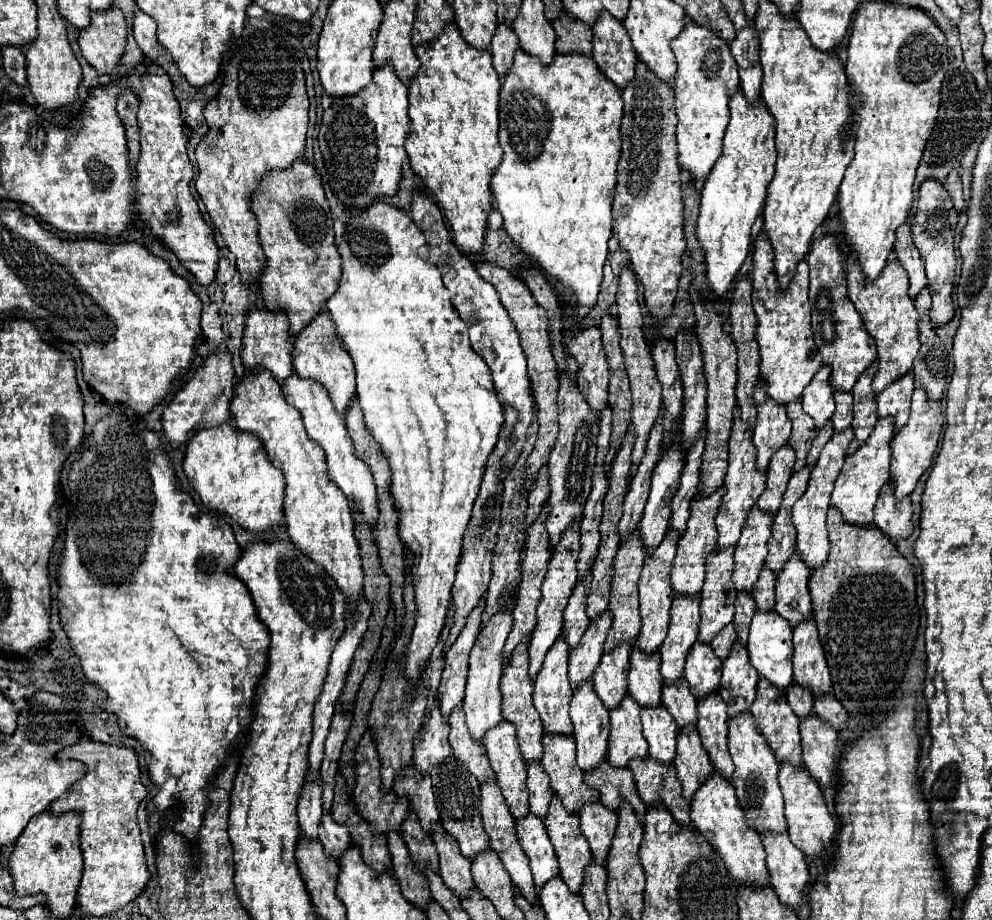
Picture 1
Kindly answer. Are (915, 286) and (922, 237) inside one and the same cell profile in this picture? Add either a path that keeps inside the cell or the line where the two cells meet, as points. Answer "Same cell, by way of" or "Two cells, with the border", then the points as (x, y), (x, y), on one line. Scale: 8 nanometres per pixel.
Two cells, with the border (909, 221), (913, 243), (915, 244), (915, 247), (917, 247), (917, 249), (919, 250), (921, 259), (924, 263), (924, 268), (928, 279), (927, 286)

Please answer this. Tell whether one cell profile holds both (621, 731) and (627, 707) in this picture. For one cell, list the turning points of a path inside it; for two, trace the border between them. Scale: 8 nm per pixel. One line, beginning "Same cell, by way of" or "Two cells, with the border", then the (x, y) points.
Same cell, by way of (627, 730), (631, 718)

